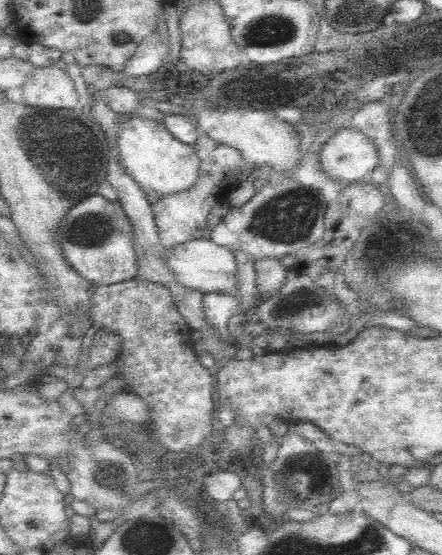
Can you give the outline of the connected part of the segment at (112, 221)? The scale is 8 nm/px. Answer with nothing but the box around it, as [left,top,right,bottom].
[58,194,138,286]

